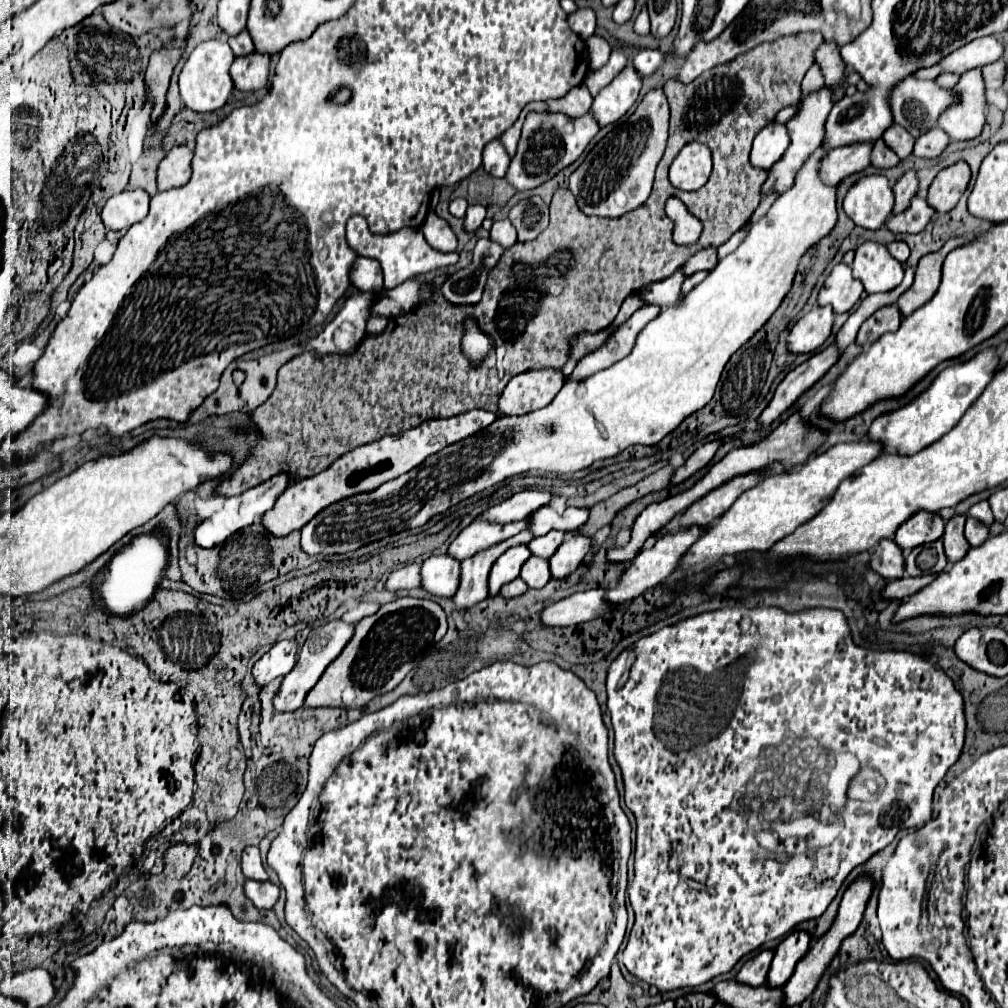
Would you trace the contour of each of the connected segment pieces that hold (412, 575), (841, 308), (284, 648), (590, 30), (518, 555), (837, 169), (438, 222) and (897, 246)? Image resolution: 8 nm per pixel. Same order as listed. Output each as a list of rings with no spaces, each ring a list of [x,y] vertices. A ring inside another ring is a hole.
[[[406,564],[400,570],[394,570],[386,582],[386,590],[410,590],[410,588],[420,588],[422,578],[420,578],[420,564]]]
[[[840,262],[824,280],[824,286],[818,292],[818,306],[830,304],[834,314],[842,314],[852,310],[852,306],[860,300],[862,292],[864,286],[852,276],[850,266]]]
[[[282,640],[276,642],[252,668],[256,684],[268,684],[278,676],[286,676],[298,660],[298,642],[292,640]]]
[[[591,8],[577,9],[574,14],[568,16],[570,28],[580,36],[580,38],[590,38],[596,29],[596,14]]]
[[[512,546],[506,550],[490,572],[490,596],[496,596],[498,590],[508,584],[510,580],[516,580],[520,576],[522,564],[532,556],[532,552],[526,546]]]
[[[850,144],[842,148],[832,148],[822,160],[820,176],[826,184],[838,186],[844,178],[862,172],[870,164],[870,152],[874,144]]]
[[[428,212],[426,220],[424,220],[424,226],[422,226],[422,234],[434,250],[452,252],[452,250],[458,248],[458,236],[454,234],[454,230],[448,222],[438,218],[434,212]]]
[[[892,242],[892,244],[888,244],[888,252],[890,252],[900,264],[906,264],[906,260],[908,260],[908,256],[910,256],[908,246],[906,246],[904,242]]]

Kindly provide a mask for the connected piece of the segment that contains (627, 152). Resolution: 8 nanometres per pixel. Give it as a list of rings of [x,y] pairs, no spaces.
[[[662,88],[650,90],[630,116],[632,126],[620,126],[618,136],[608,136],[596,154],[596,146],[570,176],[570,192],[586,216],[620,218],[642,206],[652,190],[654,170],[664,154],[669,136],[669,104]]]

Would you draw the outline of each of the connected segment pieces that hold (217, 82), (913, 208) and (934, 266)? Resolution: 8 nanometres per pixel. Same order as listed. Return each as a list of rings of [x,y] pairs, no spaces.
[[[218,38],[218,40],[208,40],[202,42],[194,48],[194,52],[188,56],[182,72],[180,72],[180,80],[178,80],[178,88],[180,88],[180,98],[182,98],[182,106],[192,110],[192,112],[212,112],[218,110],[226,104],[232,88],[232,78],[228,76],[228,68],[232,64],[234,56],[232,50],[228,48],[228,42]]]
[[[916,196],[916,200],[912,200],[908,212],[896,214],[890,218],[890,222],[886,224],[886,228],[892,234],[918,234],[926,228],[926,224],[932,218],[932,208],[928,208],[926,200]]]
[[[964,236],[948,240],[940,252],[932,252],[932,256],[924,256],[916,268],[916,278],[912,288],[898,300],[898,308],[902,316],[910,316],[914,310],[924,306],[938,290],[940,286],[940,272],[942,272],[942,262],[948,256],[948,252],[964,246],[968,240]]]

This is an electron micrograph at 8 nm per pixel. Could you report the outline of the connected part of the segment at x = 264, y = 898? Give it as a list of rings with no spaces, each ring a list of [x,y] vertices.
[[[246,880],[244,890],[258,910],[272,910],[274,904],[278,902],[278,886],[274,886],[272,882]]]

